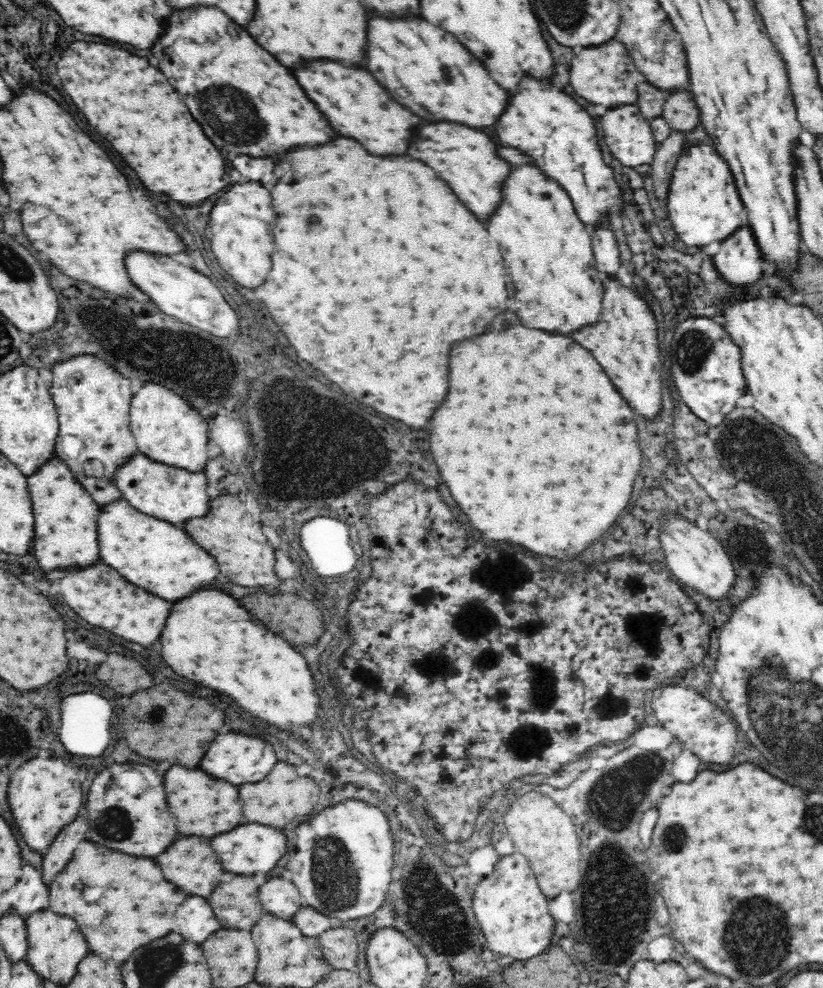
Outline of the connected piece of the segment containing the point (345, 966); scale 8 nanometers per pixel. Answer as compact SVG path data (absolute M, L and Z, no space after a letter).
M335 925L317 936L317 939L325 961L332 968L335 970L355 970L358 942L354 936L354 930Z

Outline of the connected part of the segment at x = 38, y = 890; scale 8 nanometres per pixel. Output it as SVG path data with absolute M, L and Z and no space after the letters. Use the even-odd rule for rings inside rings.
M32 866L22 868L22 878L26 878L22 896L14 902L14 912L26 920L32 913L48 908L48 888L40 880L40 872Z

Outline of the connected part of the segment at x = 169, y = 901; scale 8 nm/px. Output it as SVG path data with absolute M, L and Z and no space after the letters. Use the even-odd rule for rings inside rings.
M96 842L78 844L72 860L50 886L50 910L74 918L90 950L116 962L126 962L134 950L168 936L174 930L174 912L186 898L186 892L164 880L160 866L150 858L134 858Z

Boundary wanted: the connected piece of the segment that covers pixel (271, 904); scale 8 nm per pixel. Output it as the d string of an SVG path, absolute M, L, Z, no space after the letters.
M288 878L288 880L268 880L260 888L260 902L262 908L282 920L292 920L298 910L305 904L303 896L298 894L298 888Z

